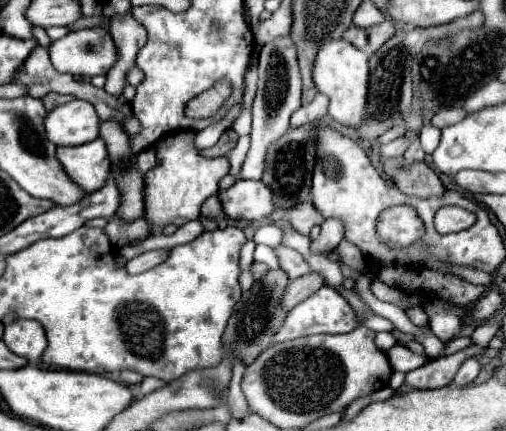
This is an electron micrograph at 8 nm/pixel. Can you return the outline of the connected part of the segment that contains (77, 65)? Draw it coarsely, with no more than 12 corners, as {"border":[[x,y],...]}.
{"border":[[104,27],[68,33],[48,47],[54,69],[100,75],[116,49]]}

